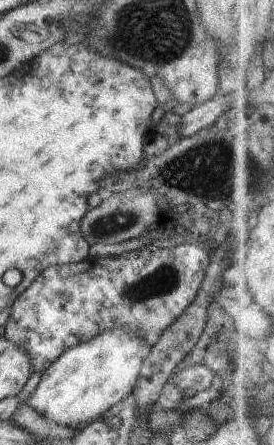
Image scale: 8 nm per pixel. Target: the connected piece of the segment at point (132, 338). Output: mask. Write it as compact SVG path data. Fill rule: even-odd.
M129 326L103 330L85 343L77 344L57 358L44 372L26 404L63 427L78 428L102 420L114 404L136 386L141 366L153 342Z

